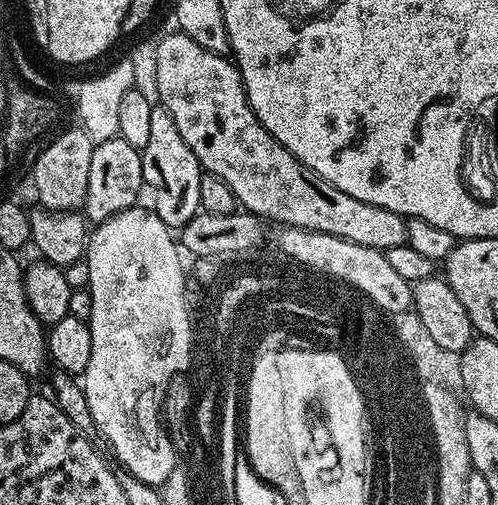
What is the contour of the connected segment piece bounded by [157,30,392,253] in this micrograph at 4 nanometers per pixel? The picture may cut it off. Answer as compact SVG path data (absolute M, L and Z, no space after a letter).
M172 30L169 36L161 35L158 46L158 80L157 94L159 107L165 108L174 118L174 126L178 126L178 134L194 150L194 158L198 158L203 171L214 174L234 190L237 205L243 211L251 212L265 221L277 220L277 225L289 228L305 228L322 234L334 234L338 238L346 238L346 242L356 242L358 246L378 248L388 253L392 248L384 244L382 238L372 238L372 210L370 204L362 206L358 198L350 198L350 194L342 194L338 186L330 186L326 178L314 174L301 160L294 158L286 146L282 146L258 122L254 110L248 104L248 95L244 93L244 83L240 77L240 69L231 59L214 54L210 50L202 50L194 38L185 32Z

